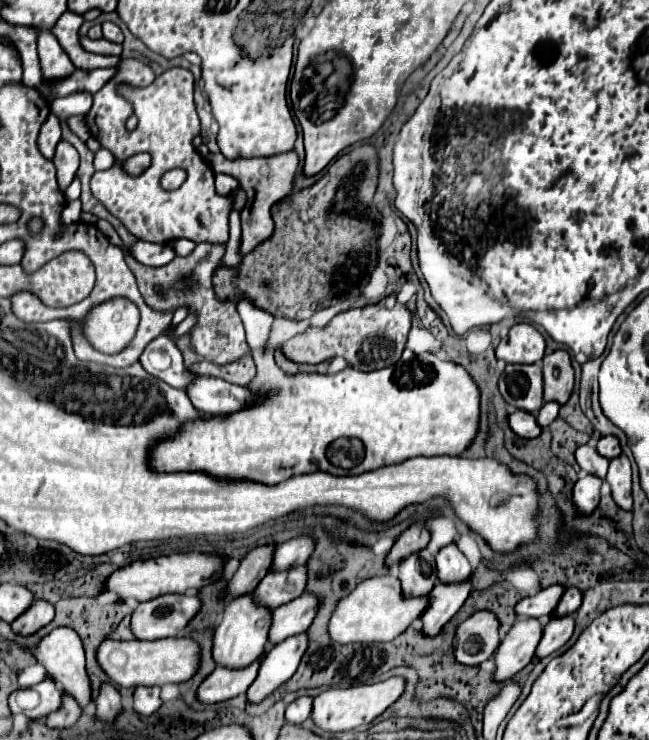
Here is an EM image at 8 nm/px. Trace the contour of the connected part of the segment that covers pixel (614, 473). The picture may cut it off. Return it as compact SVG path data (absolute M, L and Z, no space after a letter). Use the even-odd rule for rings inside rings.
M626 454L610 460L606 482L612 486L612 496L616 504L624 510L632 508L632 470Z

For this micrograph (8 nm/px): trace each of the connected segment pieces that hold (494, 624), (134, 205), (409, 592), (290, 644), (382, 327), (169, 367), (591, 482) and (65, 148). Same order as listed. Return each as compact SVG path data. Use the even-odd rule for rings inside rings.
M482 610L458 626L454 636L454 656L462 664L478 666L494 654L498 644L498 620L492 612Z
M126 58L118 64L116 76L94 94L94 104L88 114L88 128L104 148L108 148L116 164L108 170L95 172L90 181L90 190L114 216L118 216L124 226L136 234L140 240L168 242L172 238L190 238L194 242L226 242L228 240L228 214L232 210L232 200L228 196L218 196L214 190L214 172L208 168L206 160L198 154L192 140L200 134L200 118L192 100L194 78L186 68L170 68L154 80L154 72L148 64ZM128 82L132 86L144 88L144 114L138 116L136 130L128 132L124 128L126 118L134 112L132 106L116 94L116 84ZM148 152L152 156L150 166L140 176L128 176L120 172L122 162L128 156ZM182 168L188 174L188 190L166 192L160 188L160 176L166 170Z
M426 550L408 556L400 562L398 578L402 582L402 596L426 596L438 584L434 556Z
M298 634L276 646L270 646L262 656L256 680L246 692L248 704L260 704L274 690L278 690L296 672L306 646L306 634Z
M384 300L372 306L356 308L344 314L338 314L330 320L328 326L316 328L310 326L304 334L298 334L282 344L284 354L294 362L318 364L322 360L330 360L334 356L342 356L356 370L380 370L396 364L406 346L406 338L410 332L410 312L404 304L396 302L392 308L384 306Z
M160 336L160 338L152 340L146 346L144 354L140 356L140 364L144 366L144 370L148 374L152 374L180 390L188 390L192 380L198 378L196 374L186 370L180 350L168 336Z
M586 474L576 482L576 486L574 486L574 504L578 506L578 512L592 514L592 510L600 502L600 486L602 486L602 480L598 480L592 474Z
M60 140L54 156L56 156L56 168L58 168L58 174L56 174L58 186L64 192L70 186L70 182L78 170L78 152L70 142Z

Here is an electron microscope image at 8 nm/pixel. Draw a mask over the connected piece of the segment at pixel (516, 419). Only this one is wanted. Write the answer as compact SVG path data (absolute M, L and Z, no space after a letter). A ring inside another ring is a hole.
M524 410L512 412L508 422L510 422L510 428L522 438L536 438L542 432L542 428L536 424L536 418L530 412L524 412Z

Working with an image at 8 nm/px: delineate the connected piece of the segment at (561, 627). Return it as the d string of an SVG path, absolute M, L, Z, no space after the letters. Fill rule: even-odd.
M574 616L550 618L544 626L542 640L536 648L536 658L542 660L542 658L550 656L552 652L556 652L558 648L562 648L570 640L572 632L574 632Z

